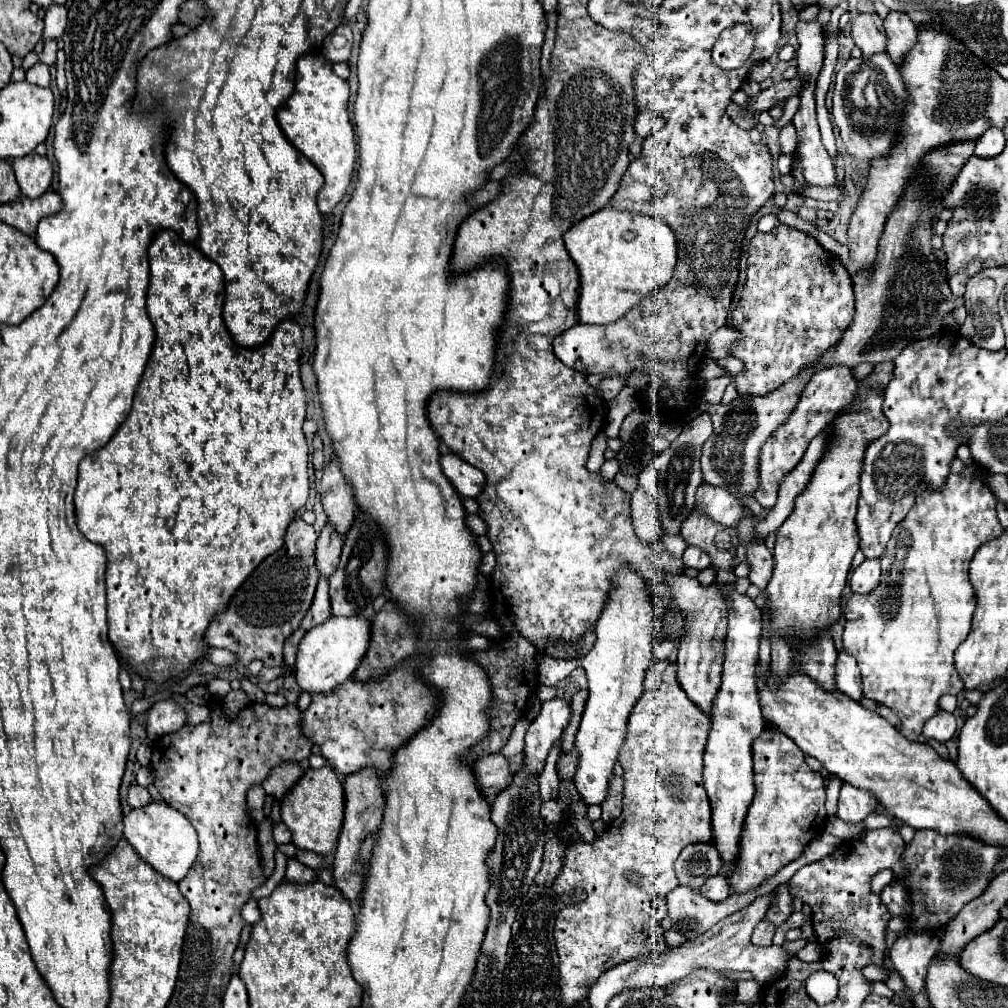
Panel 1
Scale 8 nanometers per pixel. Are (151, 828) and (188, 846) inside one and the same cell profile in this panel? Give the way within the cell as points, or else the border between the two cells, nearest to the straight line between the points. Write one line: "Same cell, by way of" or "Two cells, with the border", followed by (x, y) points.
Same cell, by way of (167, 839)

